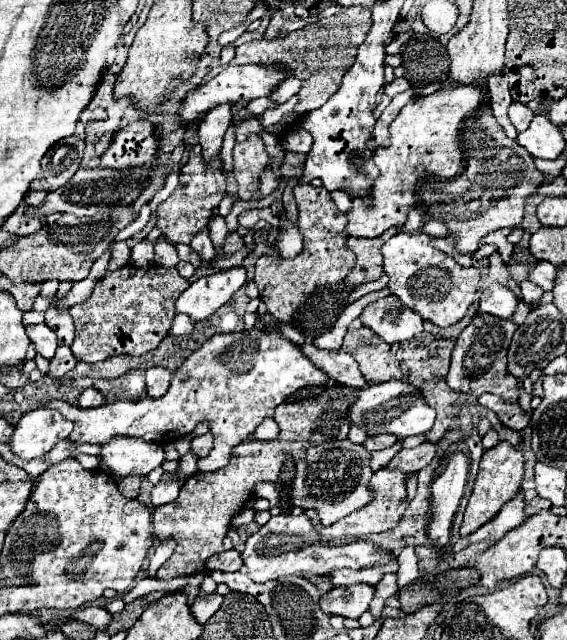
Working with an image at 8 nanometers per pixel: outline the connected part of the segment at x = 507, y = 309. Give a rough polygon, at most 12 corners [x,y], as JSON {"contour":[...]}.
{"contour":[[503,284],[481,294],[479,312],[513,318],[517,296]]}

